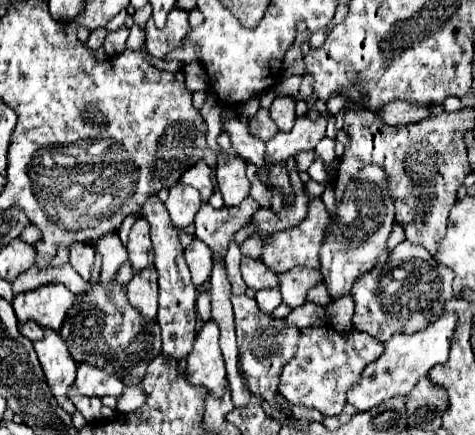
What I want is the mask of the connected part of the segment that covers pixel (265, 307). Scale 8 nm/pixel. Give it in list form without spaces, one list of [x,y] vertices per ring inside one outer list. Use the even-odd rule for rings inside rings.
[[[274,288],[274,290],[260,290],[260,292],[256,292],[256,302],[258,302],[262,312],[272,314],[272,310],[282,304],[282,294],[280,294],[278,288]]]

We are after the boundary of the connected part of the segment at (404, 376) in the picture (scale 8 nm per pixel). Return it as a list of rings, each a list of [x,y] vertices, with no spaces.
[[[444,314],[434,324],[426,326],[424,330],[420,330],[416,334],[392,336],[392,340],[388,340],[384,344],[384,354],[378,360],[374,360],[372,364],[368,364],[368,368],[364,368],[364,372],[362,372],[360,382],[348,390],[348,402],[352,406],[356,406],[358,412],[364,412],[388,398],[408,394],[414,388],[416,380],[426,376],[432,366],[444,364],[448,360],[454,326],[456,326],[456,314]]]

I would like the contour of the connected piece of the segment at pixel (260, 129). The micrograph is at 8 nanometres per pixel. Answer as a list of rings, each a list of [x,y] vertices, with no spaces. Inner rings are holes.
[[[260,108],[250,120],[248,120],[248,132],[252,132],[252,136],[256,136],[256,138],[260,138],[260,140],[270,140],[276,132],[278,132],[278,128],[276,128],[276,124],[270,120],[270,114],[268,114],[268,110],[264,110],[264,108]]]

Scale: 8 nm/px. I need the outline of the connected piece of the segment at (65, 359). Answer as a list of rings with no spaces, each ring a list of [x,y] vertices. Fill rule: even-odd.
[[[44,330],[44,340],[34,342],[34,350],[38,354],[40,366],[44,370],[46,384],[50,386],[56,402],[72,416],[74,404],[68,398],[68,388],[76,378],[76,364],[68,356],[66,342],[54,330]]]

